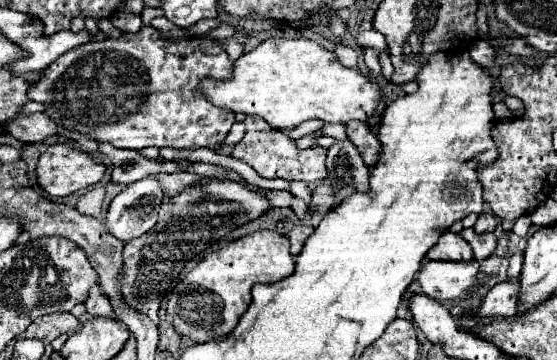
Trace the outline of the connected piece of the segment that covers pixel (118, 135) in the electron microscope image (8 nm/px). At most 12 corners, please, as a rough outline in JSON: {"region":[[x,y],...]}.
{"region":[[144,26],[64,52],[30,84],[58,126],[116,148],[216,148],[198,80],[218,40]]}

